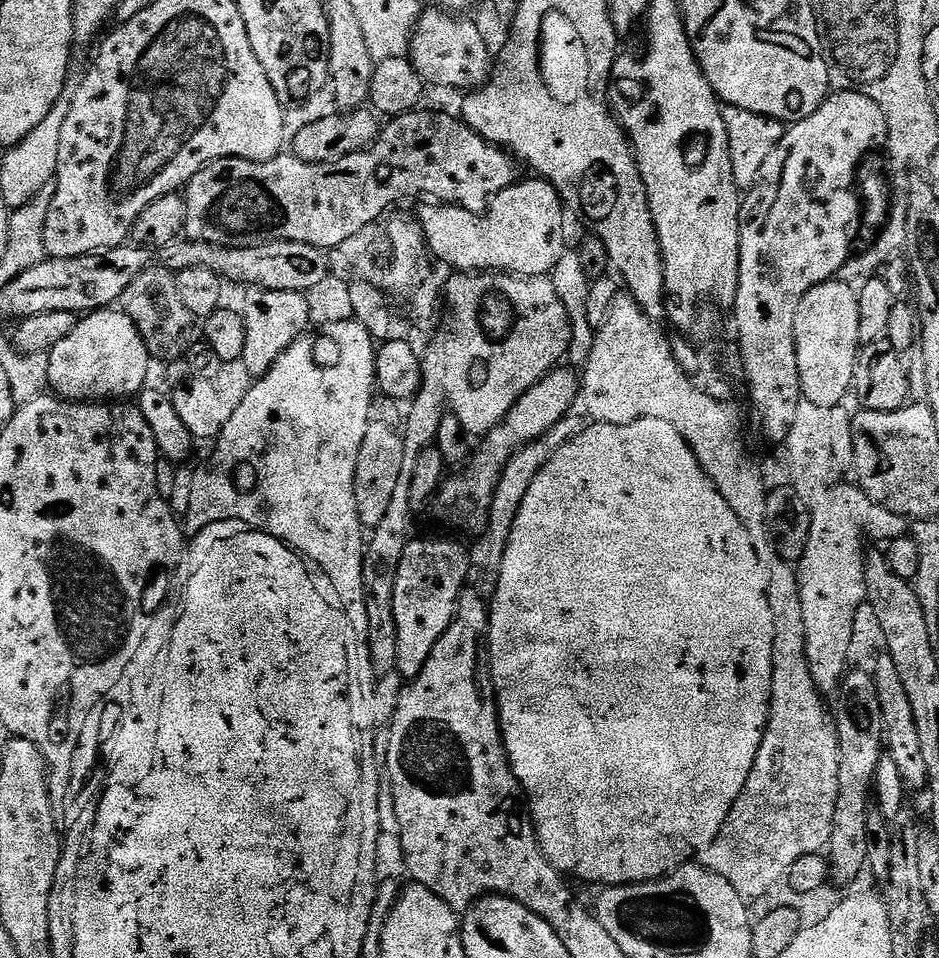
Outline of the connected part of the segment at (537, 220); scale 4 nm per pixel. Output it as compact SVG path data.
M543 178L521 179L492 201L485 214L456 208L452 204L433 203L424 206L418 223L431 249L431 255L441 264L449 264L464 274L511 274L529 278L544 278L555 273L560 259L566 255L564 248L564 204L562 194L550 181Z

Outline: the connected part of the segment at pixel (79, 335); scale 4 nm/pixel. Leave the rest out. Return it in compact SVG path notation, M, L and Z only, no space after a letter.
M101 310L87 313L77 323L74 331L66 338L62 338L62 342L58 342L58 346L54 346L52 352L47 353L50 362L49 385L57 397L69 402L120 402L128 398L124 396L136 398L144 391L149 383L150 351L148 343L127 311L116 311Z

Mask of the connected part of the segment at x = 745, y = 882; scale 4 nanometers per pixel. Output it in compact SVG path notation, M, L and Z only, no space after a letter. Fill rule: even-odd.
M791 677L787 682L782 682L780 685L772 685L768 727L756 755L754 766L750 770L750 778L746 782L742 794L732 803L732 809L728 812L726 822L714 838L712 845L699 853L699 863L710 869L714 874L726 878L726 882L730 882L730 886L734 886L734 890L738 890L738 894L745 902L762 899L779 880L783 881L787 877L788 871L794 862L798 861L798 858L802 858L803 855L823 853L829 847L832 838L832 823L834 822L834 806L838 802L838 790L840 789L840 733L833 713L830 711L829 705L828 708L824 705L823 699L825 700L825 697L821 694L813 679L807 681L800 677Z

